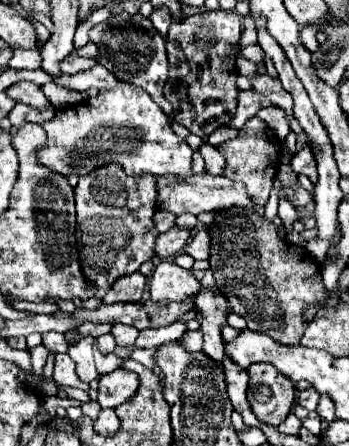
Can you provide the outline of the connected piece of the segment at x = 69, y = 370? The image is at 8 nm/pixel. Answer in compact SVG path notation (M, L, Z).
M65 353L65 355L55 355L55 373L53 373L53 379L59 383L59 385L71 385L71 387L79 387L79 389L88 392L90 386L87 383L81 383L75 375L75 363L71 361L71 357Z

